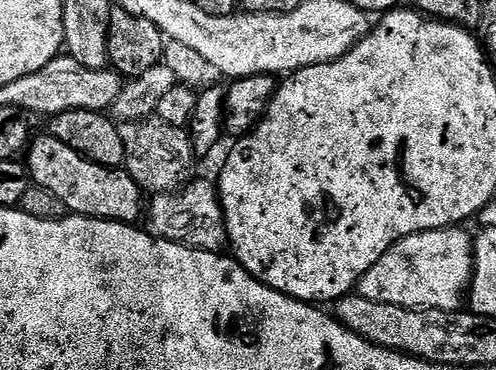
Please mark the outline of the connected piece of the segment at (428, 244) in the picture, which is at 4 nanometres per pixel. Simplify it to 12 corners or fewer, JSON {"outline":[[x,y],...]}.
{"outline":[[461,226],[403,238],[360,295],[400,308],[462,307],[474,237]]}

